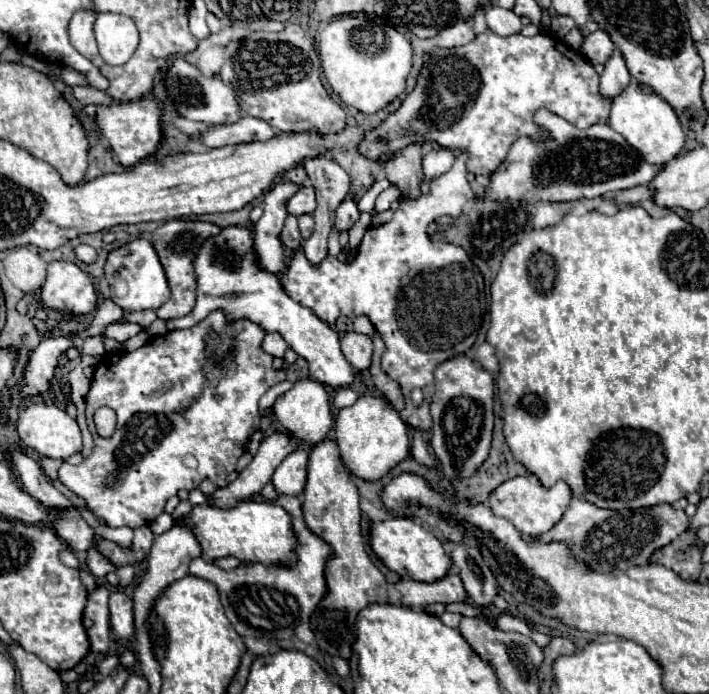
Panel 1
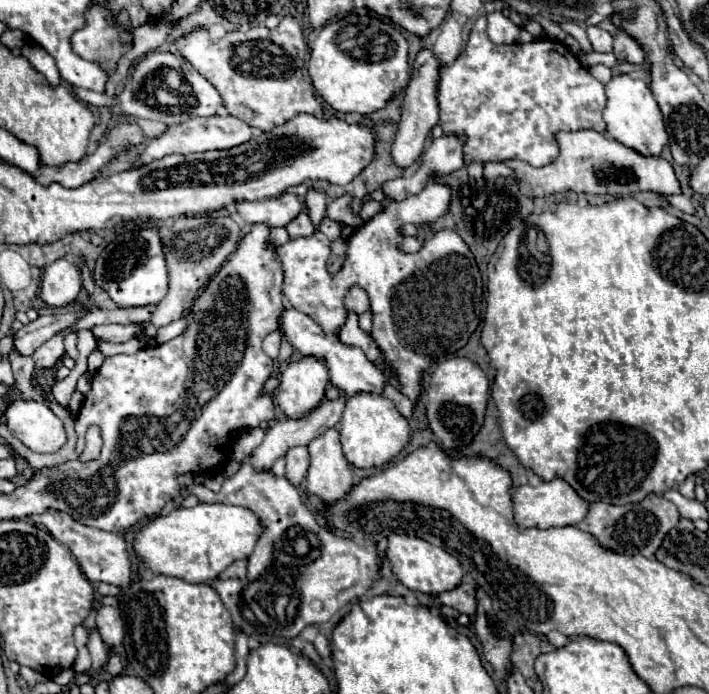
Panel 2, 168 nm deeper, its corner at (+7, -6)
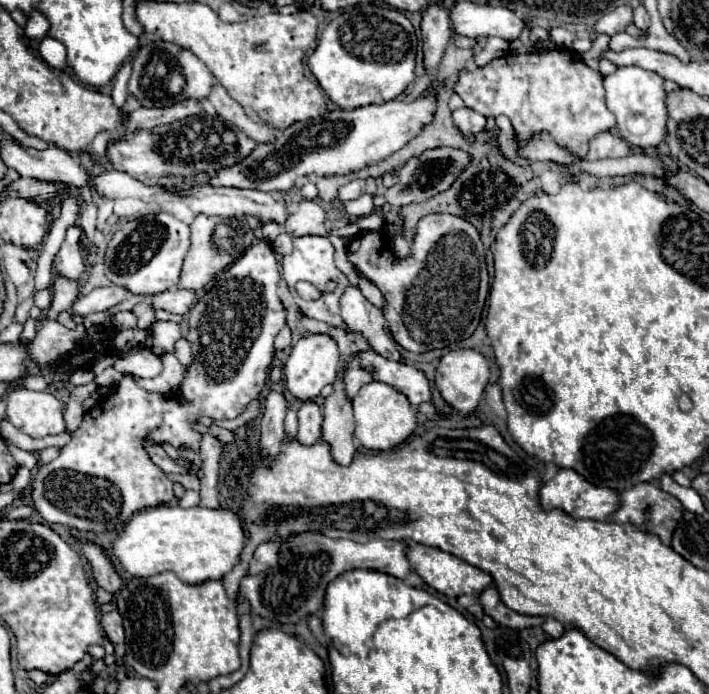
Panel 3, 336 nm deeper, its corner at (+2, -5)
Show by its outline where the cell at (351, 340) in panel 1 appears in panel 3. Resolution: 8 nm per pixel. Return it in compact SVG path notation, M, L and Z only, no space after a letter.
M357 286L345 288L341 296L341 316L353 332L359 332L369 340L377 354L395 362L401 360L399 350L395 350L395 342L387 336L383 314L361 294Z

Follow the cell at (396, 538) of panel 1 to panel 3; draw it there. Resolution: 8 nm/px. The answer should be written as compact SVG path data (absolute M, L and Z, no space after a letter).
M409 544L407 548L407 554L409 554L409 562L413 566L413 570L437 592L445 594L447 598L457 598L461 594L473 594L473 596L479 596L485 588L489 588L493 584L493 578L491 574L479 570L477 566L471 566L469 562L463 562L461 558L453 556L453 554L447 554L443 550L437 550L437 548L431 548L431 546L423 546L423 544Z

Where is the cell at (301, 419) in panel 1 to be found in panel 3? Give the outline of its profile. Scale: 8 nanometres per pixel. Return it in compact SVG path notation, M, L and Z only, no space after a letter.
M307 334L299 338L299 342L293 346L283 366L289 392L303 402L317 398L323 386L333 384L337 376L337 368L339 368L339 348L337 348L337 342L329 334Z

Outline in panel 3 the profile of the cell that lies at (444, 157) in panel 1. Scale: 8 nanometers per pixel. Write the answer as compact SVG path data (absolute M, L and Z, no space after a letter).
M461 106L453 112L453 122L463 132L463 136L475 138L481 132L481 128L485 126L485 116L477 114L475 110L469 110L467 106Z

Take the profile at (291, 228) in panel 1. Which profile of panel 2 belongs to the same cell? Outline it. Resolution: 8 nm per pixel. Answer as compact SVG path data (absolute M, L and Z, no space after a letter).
M274 227L274 229L270 231L270 243L272 243L274 247L284 245L284 243L288 243L288 241L290 241L290 235L288 235L288 231L286 231L284 227Z

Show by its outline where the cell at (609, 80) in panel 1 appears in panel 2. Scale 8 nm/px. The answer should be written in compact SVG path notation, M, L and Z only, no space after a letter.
M620 33L614 37L614 55L620 61L628 61L632 65L642 65L646 53L642 51L642 47L632 37L628 37L626 33Z

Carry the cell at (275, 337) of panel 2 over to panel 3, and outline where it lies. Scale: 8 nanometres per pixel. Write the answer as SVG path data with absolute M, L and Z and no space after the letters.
M283 326L275 338L275 350L285 350L289 346L291 346L291 330L289 330L289 326Z

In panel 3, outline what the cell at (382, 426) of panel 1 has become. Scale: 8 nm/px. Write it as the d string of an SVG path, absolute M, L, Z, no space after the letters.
M369 382L353 398L353 412L355 412L355 438L357 442L373 452L385 452L401 442L405 442L417 426L415 410L397 388L383 384L383 382Z

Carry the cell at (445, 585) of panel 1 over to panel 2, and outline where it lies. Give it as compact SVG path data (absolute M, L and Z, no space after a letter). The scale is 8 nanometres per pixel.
M464 581L464 583L460 583L458 587L436 595L436 597L434 597L434 603L436 603L436 605L448 605L448 607L456 609L458 613L474 615L474 609L476 609L474 585L472 585L470 581Z

